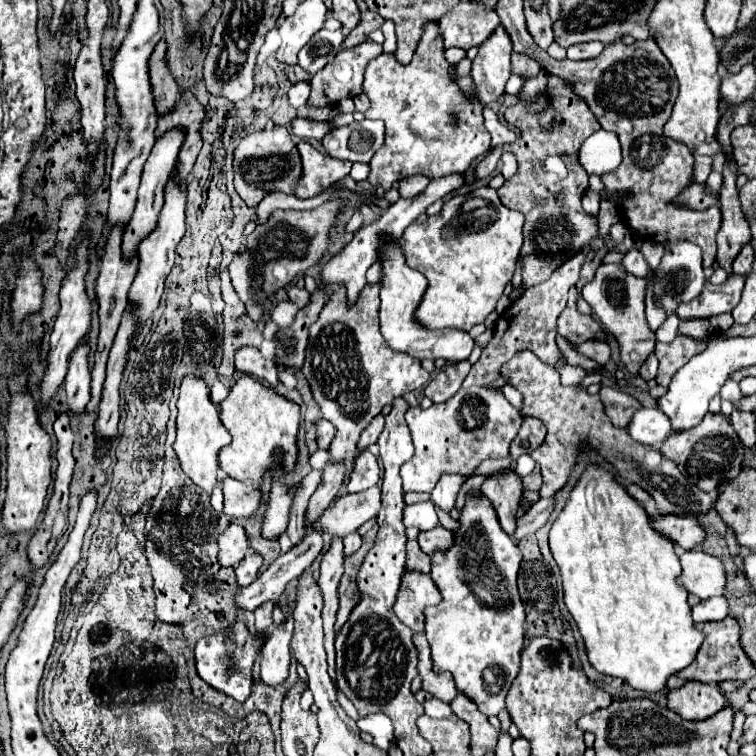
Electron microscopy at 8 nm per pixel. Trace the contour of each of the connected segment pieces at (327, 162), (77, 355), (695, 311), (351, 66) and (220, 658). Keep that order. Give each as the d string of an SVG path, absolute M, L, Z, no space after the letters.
M299 140L297 148L303 160L303 178L301 184L297 184L295 196L301 200L319 196L323 190L333 186L339 178L347 176L351 170L349 160L331 158L305 140Z
M85 336L69 356L69 370L63 388L67 394L67 408L73 412L83 412L91 400L91 374L87 368L89 350L89 336Z
M729 274L729 278L715 286L705 284L699 296L695 296L691 302L683 302L677 308L679 318L711 318L715 314L731 312L739 300L745 286L745 276Z
M365 40L363 44L339 52L333 62L329 62L311 80L311 106L335 106L341 98L359 96L365 68L377 54L381 54L381 44Z
M233 624L223 636L223 632L201 638L195 646L195 664L197 664L197 674L213 688L219 692L233 696L235 700L247 700L251 692L251 682L253 682L253 662L257 658L257 650L261 646L263 638L257 638L249 632L245 624Z

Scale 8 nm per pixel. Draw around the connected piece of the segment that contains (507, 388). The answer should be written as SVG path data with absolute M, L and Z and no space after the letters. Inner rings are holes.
M504 385L499 387L499 389L503 392L505 398L518 410L521 409L523 405L523 397L522 395L511 385Z

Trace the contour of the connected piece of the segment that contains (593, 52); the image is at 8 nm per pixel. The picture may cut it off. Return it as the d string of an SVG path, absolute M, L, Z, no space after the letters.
M583 42L583 44L575 44L567 50L567 58L569 60L589 60L589 58L597 58L603 52L603 44L601 42Z

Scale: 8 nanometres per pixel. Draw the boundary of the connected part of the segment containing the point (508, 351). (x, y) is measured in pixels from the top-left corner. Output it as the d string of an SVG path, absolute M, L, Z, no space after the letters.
M589 246L581 248L579 252L573 254L573 258L565 260L547 282L541 282L537 286L527 288L515 302L511 302L511 306L499 316L499 320L495 322L495 334L489 340L489 344L483 348L481 358L471 366L471 372L467 374L463 388L469 388L473 384L477 386L487 386L491 382L495 382L501 376L501 366L511 360L511 356L515 356L519 350L533 350L535 354L548 365L559 370L565 366L563 354L555 344L555 334L557 334L557 316L561 314L561 310L567 304L567 292L569 288L579 280L579 272L581 266L585 264L585 256L589 252Z

